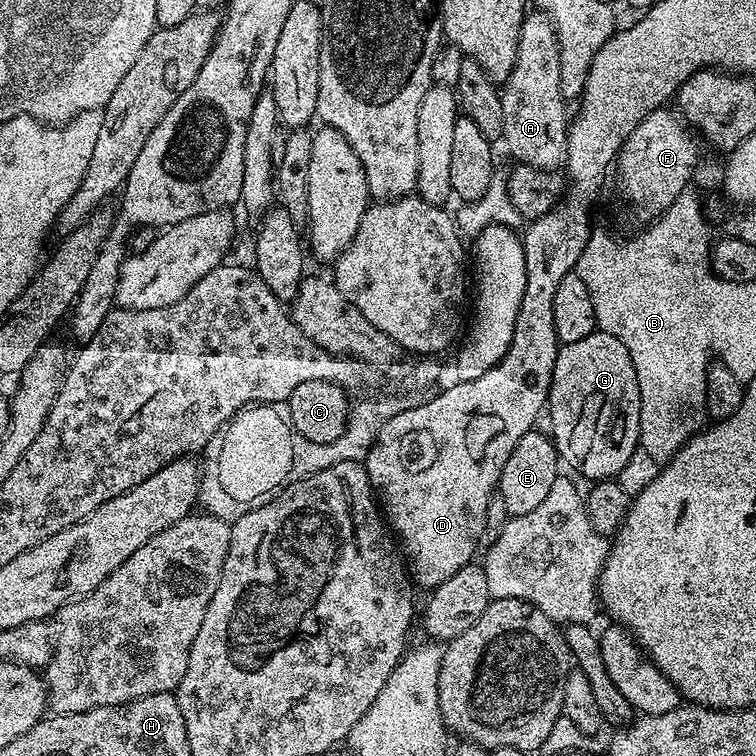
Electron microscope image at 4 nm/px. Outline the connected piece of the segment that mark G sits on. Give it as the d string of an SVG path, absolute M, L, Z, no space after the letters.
M595 331L586 338L581 338L578 342L570 342L569 344L560 344L556 350L556 361L554 362L554 374L550 382L550 390L548 391L548 402L546 405L546 420L552 423L550 427L550 435L556 451L563 463L568 464L572 468L577 468L582 475L588 479L588 482L599 482L601 480L610 480L616 478L619 472L634 454L637 445L640 442L640 391L638 390L638 378L634 374L634 362L630 362L630 354L626 354L626 346L622 346L622 342L618 342L618 338L614 338L610 334L602 331Z

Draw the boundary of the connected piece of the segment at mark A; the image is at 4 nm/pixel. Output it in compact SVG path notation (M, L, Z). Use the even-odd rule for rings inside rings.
M539 10L525 15L518 38L518 54L514 70L502 86L503 143L508 143L512 160L534 166L538 170L557 171L564 163L568 149L569 113L564 113L566 101L559 78L559 42L551 17Z

